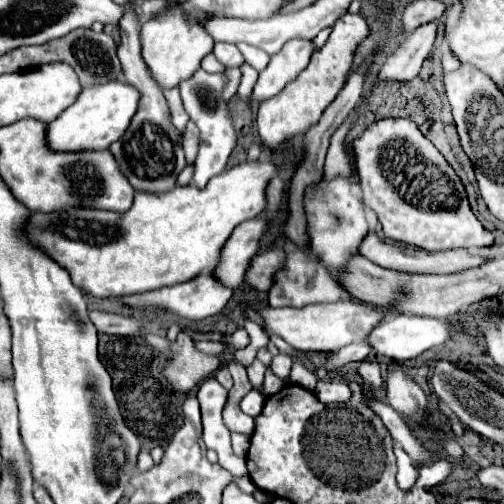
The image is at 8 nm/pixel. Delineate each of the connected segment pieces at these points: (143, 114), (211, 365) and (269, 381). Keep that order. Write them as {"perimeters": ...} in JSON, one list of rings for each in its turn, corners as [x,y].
{"perimeters":[[[[132,9],[120,21],[120,37],[122,37],[122,43],[118,47],[118,57],[122,61],[122,69],[126,73],[128,83],[134,85],[142,93],[142,99],[140,99],[138,113],[134,115],[128,131],[124,133],[122,139],[112,143],[110,151],[116,157],[120,171],[128,177],[130,185],[136,191],[166,193],[176,187],[176,177],[186,167],[186,159],[182,151],[182,137],[170,121],[170,109],[166,105],[160,85],[156,83],[156,79],[152,79],[152,73],[148,71],[148,65],[142,59],[140,19]]],[[[184,331],[178,333],[178,341],[172,345],[172,353],[172,365],[166,365],[164,377],[180,391],[190,391],[220,367],[220,359],[200,353]]],[[[266,367],[266,372],[264,376],[263,382],[263,394],[268,397],[270,395],[274,395],[274,393],[278,393],[282,387],[284,387],[284,381],[280,379],[280,377],[276,377],[270,370],[270,367]]]]}

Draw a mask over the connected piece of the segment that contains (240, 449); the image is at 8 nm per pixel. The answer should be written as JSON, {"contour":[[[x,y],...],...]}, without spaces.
{"contour":[[[232,433],[232,447],[234,447],[236,455],[246,457],[246,451],[248,451],[248,447],[250,447],[250,437],[240,435],[240,433]]]}

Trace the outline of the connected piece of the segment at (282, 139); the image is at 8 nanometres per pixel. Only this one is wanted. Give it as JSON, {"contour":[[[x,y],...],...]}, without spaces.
{"contour":[[[346,13],[344,17],[340,17],[336,21],[336,25],[332,27],[330,39],[326,41],[326,45],[322,49],[318,49],[312,55],[308,67],[292,83],[288,83],[284,87],[284,91],[280,91],[276,97],[260,103],[256,123],[258,123],[258,133],[264,141],[264,145],[280,147],[294,135],[304,133],[308,127],[312,127],[320,121],[320,115],[324,113],[324,109],[336,99],[336,95],[344,87],[348,71],[352,69],[354,51],[368,37],[368,33],[370,33],[370,27],[362,13]]]}

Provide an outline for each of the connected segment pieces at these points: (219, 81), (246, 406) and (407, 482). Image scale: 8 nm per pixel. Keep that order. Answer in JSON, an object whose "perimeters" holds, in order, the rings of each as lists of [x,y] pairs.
{"perimeters":[[[[198,69],[192,77],[180,81],[180,97],[184,101],[184,109],[190,115],[190,119],[198,125],[200,129],[200,149],[194,161],[194,185],[196,187],[206,187],[206,183],[222,173],[226,169],[228,157],[236,147],[238,135],[232,127],[232,119],[230,119],[230,111],[228,111],[228,103],[222,99],[222,89],[228,83],[228,77],[224,73],[208,73],[204,69]]],[[[250,391],[250,393],[244,395],[244,399],[240,401],[240,409],[252,417],[260,414],[263,405],[264,397],[262,397],[258,391]]],[[[396,445],[396,459],[398,459],[398,475],[396,475],[396,481],[398,481],[398,487],[400,489],[410,489],[414,483],[416,483],[416,469],[412,467],[412,459],[408,459],[408,455],[404,453],[404,449],[400,445]]]]}

